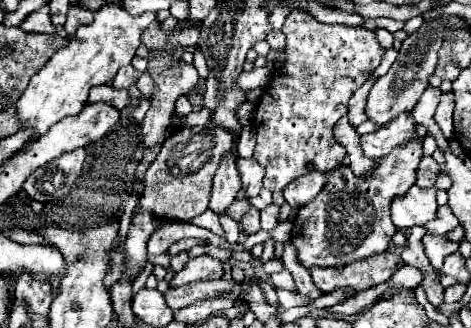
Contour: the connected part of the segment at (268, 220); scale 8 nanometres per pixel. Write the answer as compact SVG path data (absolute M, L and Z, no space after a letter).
M269 205L261 211L261 229L275 229L277 227L277 215L279 215L279 207Z

